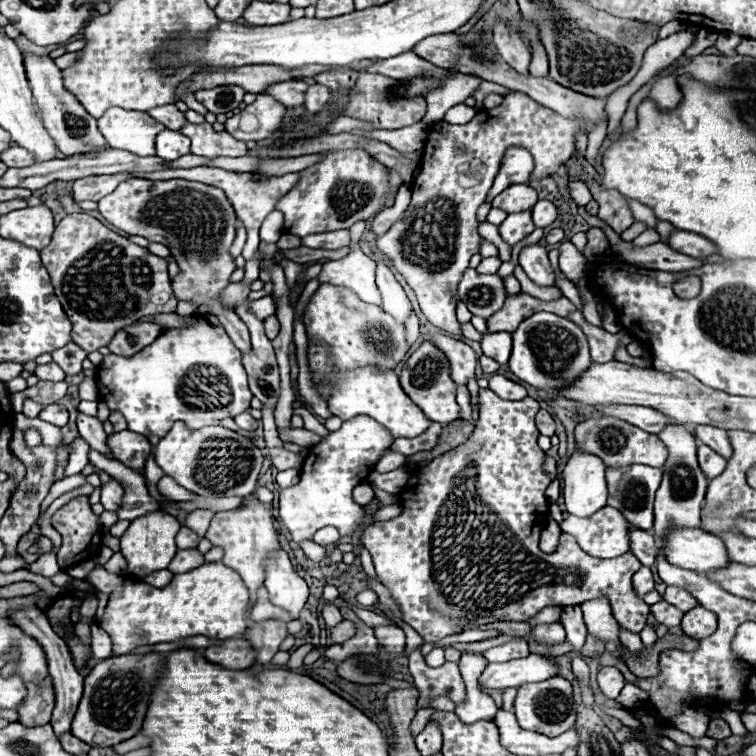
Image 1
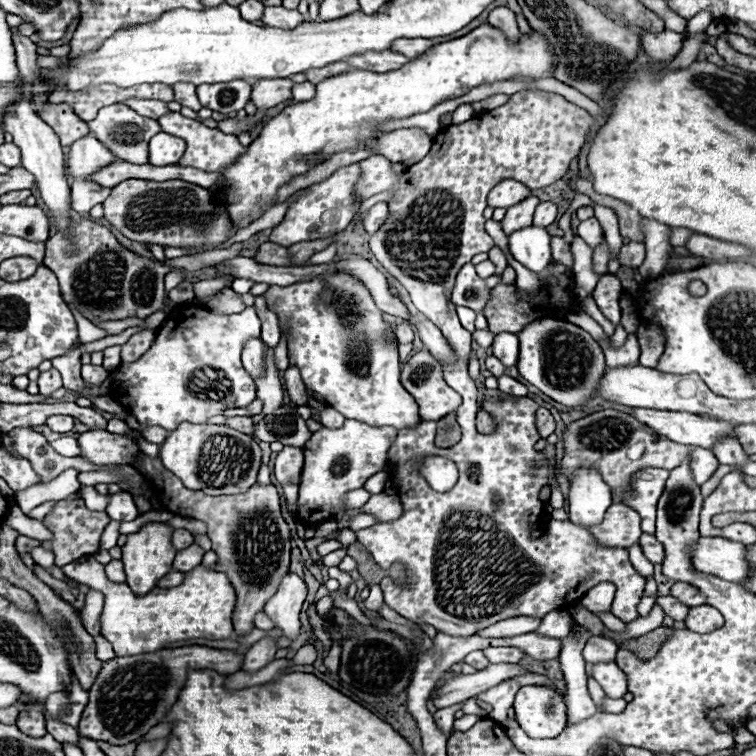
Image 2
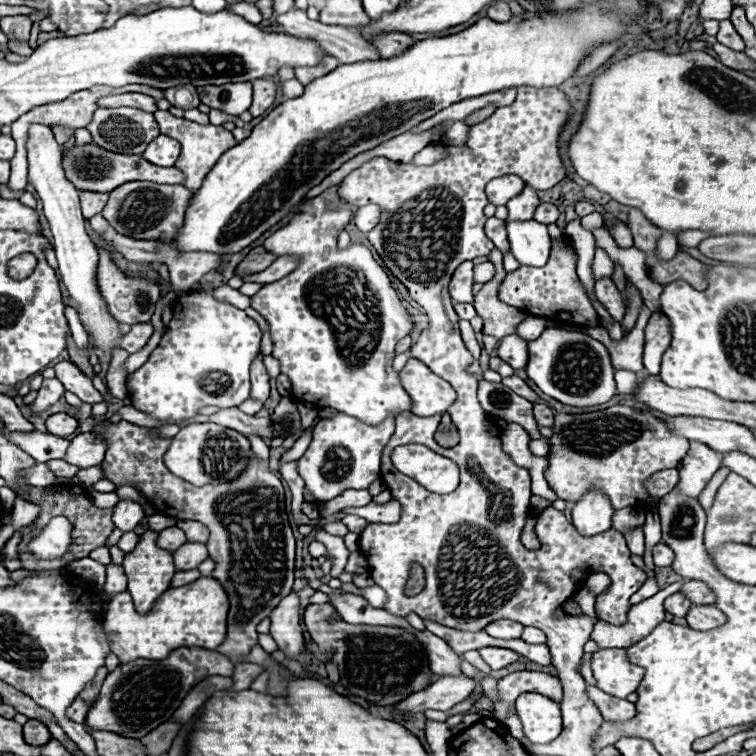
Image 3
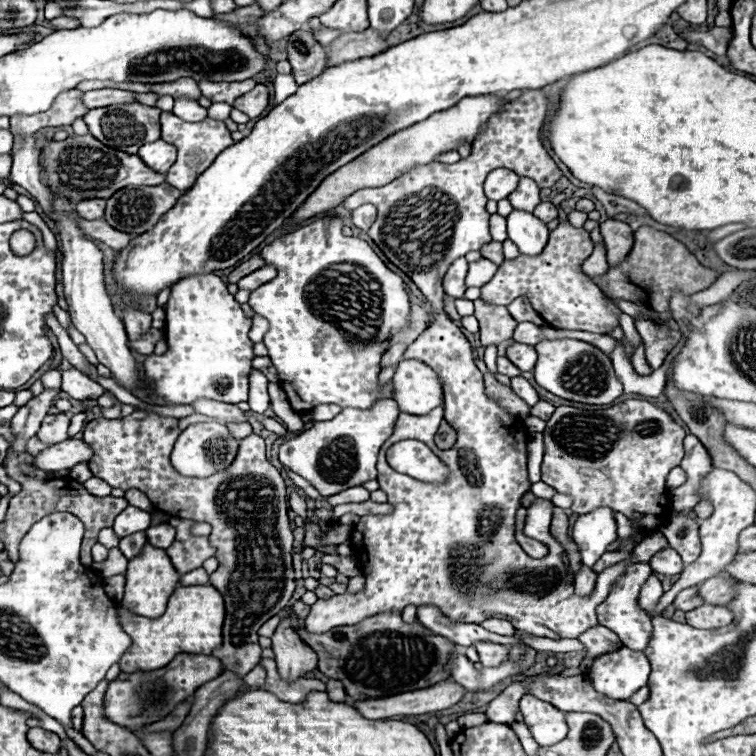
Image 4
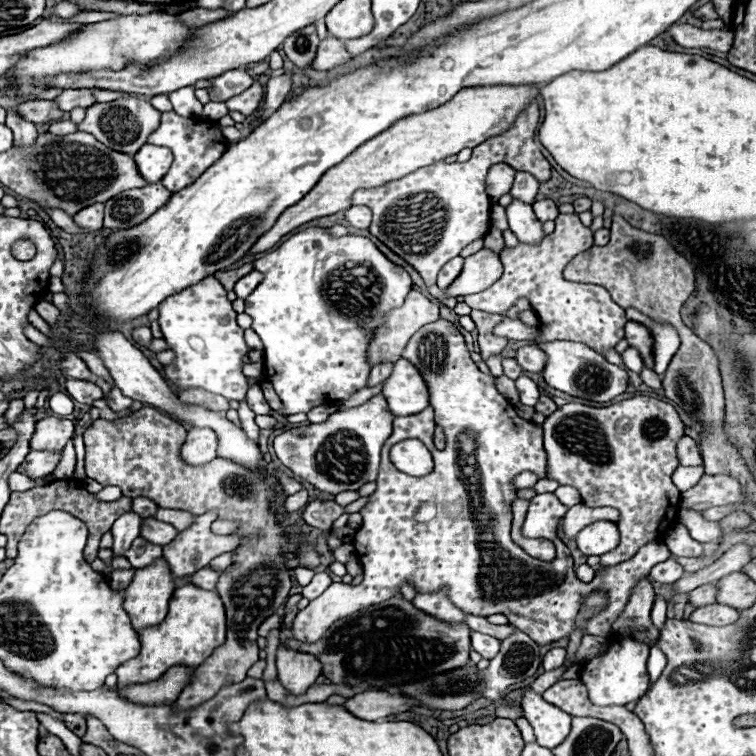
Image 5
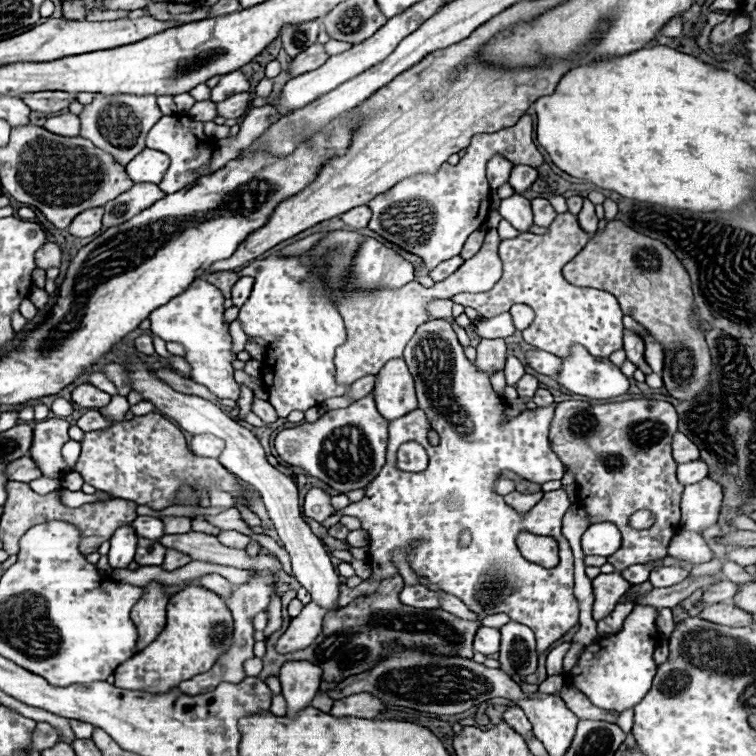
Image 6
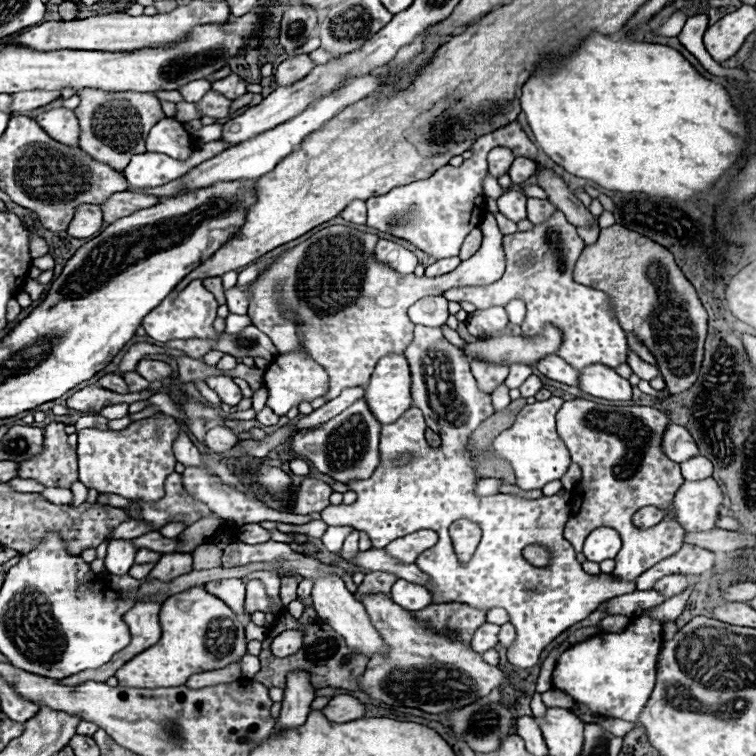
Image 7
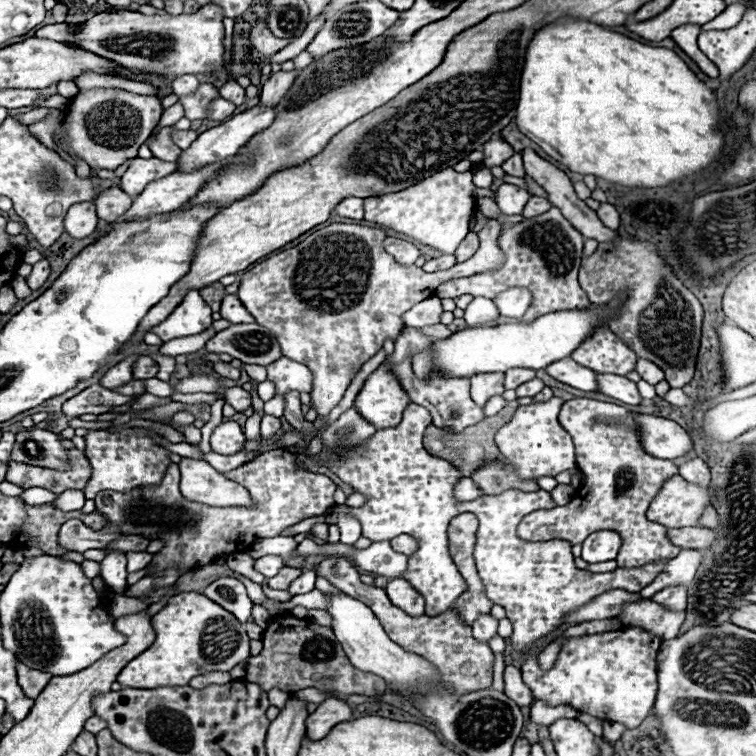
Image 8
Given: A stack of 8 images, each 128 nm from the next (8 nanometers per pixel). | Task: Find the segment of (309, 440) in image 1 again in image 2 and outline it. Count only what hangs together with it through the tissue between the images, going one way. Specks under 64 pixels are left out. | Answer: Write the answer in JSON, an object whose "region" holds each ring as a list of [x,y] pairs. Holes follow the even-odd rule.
{"region":[[[282,406],[276,416],[266,416],[262,422],[254,424],[250,416],[232,416],[226,426],[240,430],[244,434],[256,434],[258,440],[264,442],[282,442],[284,446],[304,448],[310,440],[312,432],[306,428],[306,422],[296,414],[296,410]]]}

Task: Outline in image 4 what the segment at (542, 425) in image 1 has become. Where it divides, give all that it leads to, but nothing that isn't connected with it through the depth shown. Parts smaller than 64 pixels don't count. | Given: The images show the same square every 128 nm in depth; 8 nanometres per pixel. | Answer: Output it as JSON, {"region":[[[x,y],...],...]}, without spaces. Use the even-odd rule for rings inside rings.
{"region":[[[540,400],[536,406],[532,406],[530,414],[536,416],[536,418],[540,418],[540,420],[548,420],[552,416],[552,412],[554,412],[554,406],[548,404],[548,402],[544,402],[544,400]]]}

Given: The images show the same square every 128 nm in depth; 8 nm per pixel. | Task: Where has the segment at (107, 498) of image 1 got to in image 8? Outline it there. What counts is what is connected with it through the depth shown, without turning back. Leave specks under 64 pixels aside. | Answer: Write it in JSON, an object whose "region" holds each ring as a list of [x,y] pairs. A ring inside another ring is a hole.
{"region":[[[118,550],[106,554],[106,558],[100,562],[100,576],[112,590],[126,588],[126,554]]]}

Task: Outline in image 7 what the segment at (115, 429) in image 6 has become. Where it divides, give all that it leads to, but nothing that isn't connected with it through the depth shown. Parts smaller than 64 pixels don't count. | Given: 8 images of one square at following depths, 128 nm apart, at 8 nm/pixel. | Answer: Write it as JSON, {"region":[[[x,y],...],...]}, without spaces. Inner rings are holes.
{"region":[[[154,414],[150,418],[142,418],[130,422],[124,430],[94,430],[86,428],[78,432],[78,470],[80,482],[86,488],[94,488],[98,492],[110,492],[124,496],[134,502],[156,502],[164,496],[164,480],[174,472],[176,458],[172,454],[172,444],[178,438],[178,422],[166,414]]]}

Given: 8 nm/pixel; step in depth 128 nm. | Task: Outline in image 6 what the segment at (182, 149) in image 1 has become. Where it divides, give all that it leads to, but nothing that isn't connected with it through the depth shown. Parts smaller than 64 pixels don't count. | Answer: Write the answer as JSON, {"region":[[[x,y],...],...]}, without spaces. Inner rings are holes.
{"region":[[[144,148],[136,158],[132,158],[132,162],[126,164],[126,172],[136,184],[140,182],[160,184],[168,166],[170,166],[170,158],[164,152]]]}

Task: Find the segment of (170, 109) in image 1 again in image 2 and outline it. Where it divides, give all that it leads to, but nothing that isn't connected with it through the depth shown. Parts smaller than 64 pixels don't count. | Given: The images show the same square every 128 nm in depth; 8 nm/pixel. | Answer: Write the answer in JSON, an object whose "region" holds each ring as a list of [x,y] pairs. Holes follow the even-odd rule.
{"region":[[[134,100],[134,102],[126,102],[126,106],[136,110],[140,116],[146,116],[152,120],[158,120],[160,116],[170,114],[166,102],[156,102],[156,100]]]}

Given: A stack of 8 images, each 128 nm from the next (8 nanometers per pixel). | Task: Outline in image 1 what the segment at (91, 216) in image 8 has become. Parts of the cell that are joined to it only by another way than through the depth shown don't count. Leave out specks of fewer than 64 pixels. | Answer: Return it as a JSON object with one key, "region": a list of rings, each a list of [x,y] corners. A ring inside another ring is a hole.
{"region":[[[118,172],[118,174],[104,174],[104,176],[92,176],[92,178],[80,178],[74,182],[72,198],[76,202],[80,200],[94,200],[98,202],[106,194],[110,194],[120,182],[134,177],[130,172]]]}

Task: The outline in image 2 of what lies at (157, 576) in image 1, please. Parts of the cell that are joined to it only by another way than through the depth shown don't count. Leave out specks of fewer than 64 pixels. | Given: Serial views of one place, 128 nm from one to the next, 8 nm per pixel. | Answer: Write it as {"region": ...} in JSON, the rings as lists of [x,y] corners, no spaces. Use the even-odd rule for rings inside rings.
{"region":[[[168,572],[164,578],[158,580],[158,588],[174,588],[178,584],[182,584],[184,574],[176,574],[176,572]]]}

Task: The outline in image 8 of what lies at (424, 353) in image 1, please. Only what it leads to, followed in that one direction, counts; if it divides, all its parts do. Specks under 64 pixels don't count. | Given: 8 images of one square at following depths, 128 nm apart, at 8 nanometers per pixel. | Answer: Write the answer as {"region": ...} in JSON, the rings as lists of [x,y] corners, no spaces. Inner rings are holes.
{"region":[[[392,340],[384,342],[384,352],[386,360],[368,376],[354,402],[356,410],[378,430],[398,426],[402,420],[402,412],[410,404],[410,398],[402,390],[398,376],[390,370],[388,358],[394,352]]]}

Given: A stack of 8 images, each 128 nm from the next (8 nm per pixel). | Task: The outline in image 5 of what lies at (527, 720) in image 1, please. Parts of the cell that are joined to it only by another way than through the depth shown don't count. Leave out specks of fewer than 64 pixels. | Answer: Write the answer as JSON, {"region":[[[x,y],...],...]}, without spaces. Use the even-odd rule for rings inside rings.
{"region":[[[524,692],[522,696],[523,717],[534,728],[536,740],[544,748],[556,748],[570,734],[570,714],[564,714],[558,706],[544,702],[542,694]]]}

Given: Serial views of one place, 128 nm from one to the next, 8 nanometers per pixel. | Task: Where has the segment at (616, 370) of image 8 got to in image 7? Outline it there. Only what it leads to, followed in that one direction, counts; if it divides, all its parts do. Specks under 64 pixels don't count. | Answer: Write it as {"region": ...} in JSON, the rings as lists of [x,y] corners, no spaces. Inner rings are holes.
{"region":[[[554,212],[544,224],[534,226],[530,232],[516,232],[504,236],[504,254],[506,254],[506,272],[504,276],[482,288],[464,288],[448,290],[444,298],[450,302],[470,302],[478,310],[492,306],[506,306],[510,300],[518,298],[526,302],[526,322],[522,324],[524,336],[538,336],[546,324],[556,326],[562,332],[562,346],[556,350],[556,356],[564,358],[576,370],[588,364],[606,364],[616,368],[626,362],[628,344],[624,330],[620,328],[612,306],[610,296],[576,284],[572,280],[572,268],[576,258],[584,250],[584,242],[562,212]]]}

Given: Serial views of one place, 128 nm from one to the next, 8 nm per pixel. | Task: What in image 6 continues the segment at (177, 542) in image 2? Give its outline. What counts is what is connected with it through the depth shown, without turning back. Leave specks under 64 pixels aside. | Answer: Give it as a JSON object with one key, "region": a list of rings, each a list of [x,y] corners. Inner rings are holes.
{"region":[[[138,516],[134,522],[132,522],[136,534],[140,538],[148,538],[148,540],[160,540],[164,536],[164,524],[162,520],[158,518],[152,518],[152,516]]]}

